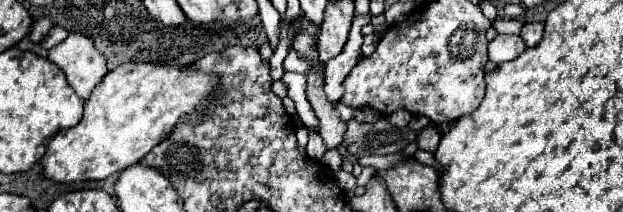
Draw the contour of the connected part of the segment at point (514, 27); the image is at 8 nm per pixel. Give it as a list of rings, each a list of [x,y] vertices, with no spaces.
[[[509,17],[495,19],[492,22],[492,27],[497,30],[497,33],[519,33],[521,25],[523,25],[523,19],[509,19]]]

